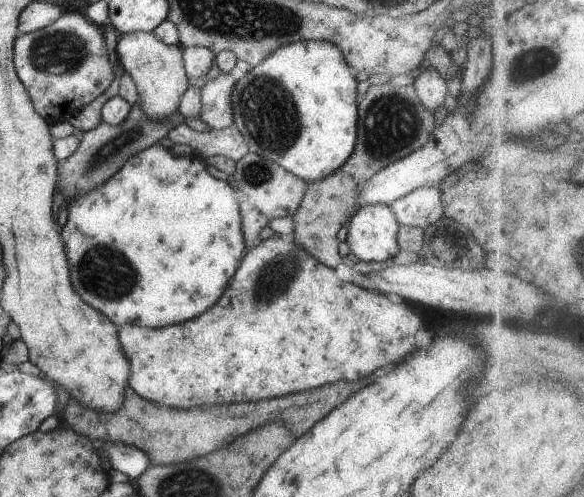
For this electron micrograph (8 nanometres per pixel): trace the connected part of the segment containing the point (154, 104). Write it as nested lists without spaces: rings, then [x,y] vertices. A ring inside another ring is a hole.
[[[152,31],[120,34],[117,38],[115,53],[117,53],[118,63],[136,83],[139,92],[137,104],[151,119],[160,120],[179,112],[181,96],[189,87],[182,50],[180,45],[168,46],[163,43]]]

